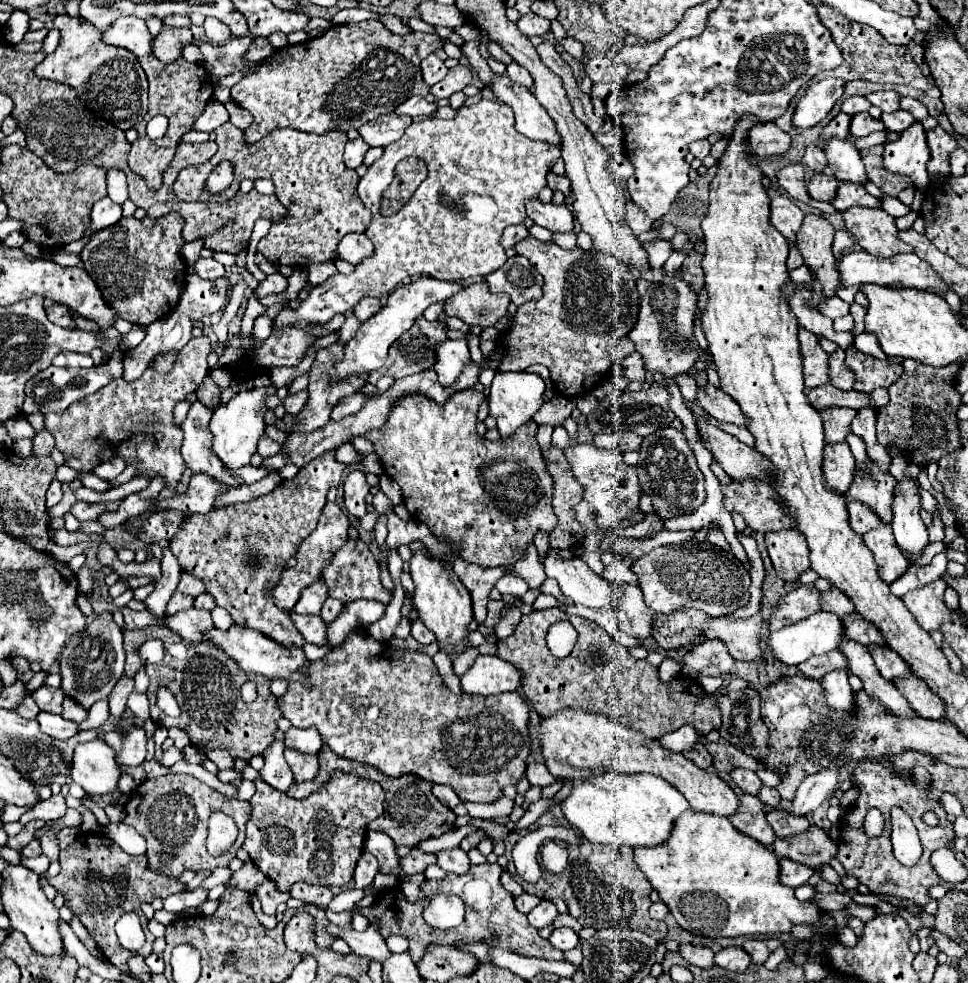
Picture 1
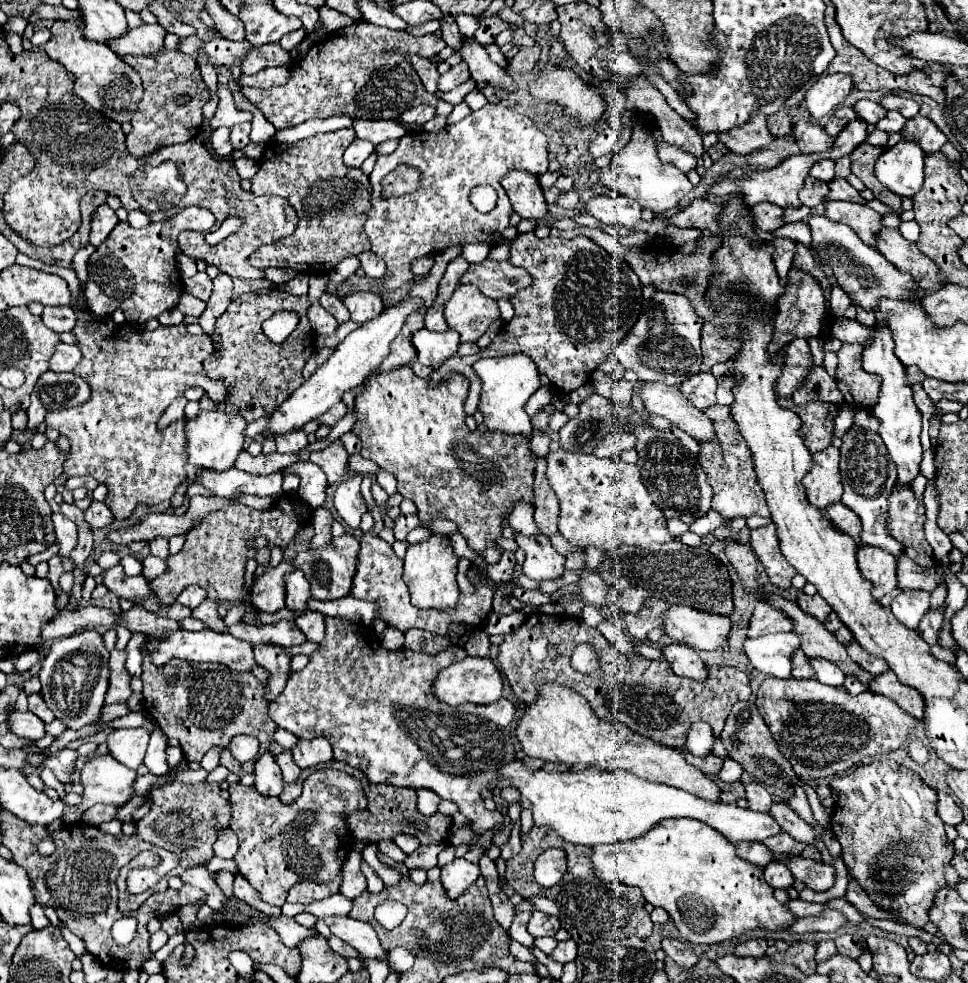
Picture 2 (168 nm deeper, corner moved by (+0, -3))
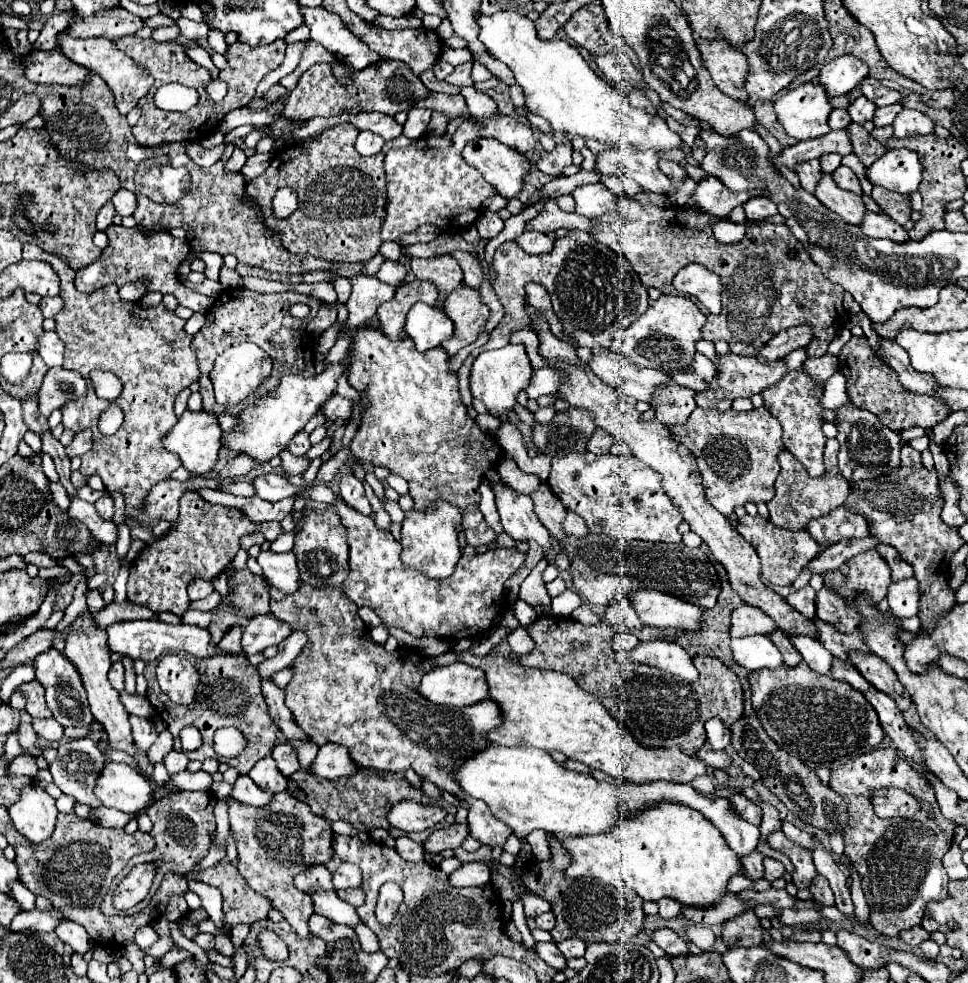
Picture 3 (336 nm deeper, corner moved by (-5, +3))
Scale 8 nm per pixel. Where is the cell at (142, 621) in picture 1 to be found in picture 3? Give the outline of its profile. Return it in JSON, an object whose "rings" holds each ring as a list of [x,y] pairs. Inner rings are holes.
{"rings":[[[115,662],[107,674],[109,678],[109,684],[117,690],[117,692],[123,692],[123,682],[125,682],[125,670],[123,670],[123,664],[121,662]]]}

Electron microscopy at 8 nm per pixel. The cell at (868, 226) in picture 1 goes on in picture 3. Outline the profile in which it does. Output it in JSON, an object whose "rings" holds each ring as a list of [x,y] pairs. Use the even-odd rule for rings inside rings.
{"rings":[[[831,174],[821,176],[821,180],[817,182],[817,188],[815,188],[815,196],[821,204],[825,204],[831,212],[839,214],[845,222],[859,226],[859,220],[865,214],[865,206],[861,202],[861,196],[839,188],[833,182]]]}

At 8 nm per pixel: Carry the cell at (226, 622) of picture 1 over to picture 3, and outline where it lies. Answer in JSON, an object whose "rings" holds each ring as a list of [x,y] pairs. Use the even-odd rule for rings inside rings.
{"rings":[[[265,614],[253,616],[243,630],[243,650],[247,656],[263,652],[267,646],[277,646],[285,636],[289,636],[289,624],[281,624],[281,620]]]}

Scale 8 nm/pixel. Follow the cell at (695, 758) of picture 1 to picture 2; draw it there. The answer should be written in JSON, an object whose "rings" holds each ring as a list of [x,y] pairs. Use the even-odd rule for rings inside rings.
{"rings":[[[708,754],[706,758],[692,758],[692,756],[686,756],[686,760],[688,760],[688,764],[696,766],[698,770],[702,770],[702,772],[708,774],[708,776],[718,774],[718,772],[720,772],[720,766],[722,766],[722,760],[720,760],[718,756],[714,756],[714,754]]]}

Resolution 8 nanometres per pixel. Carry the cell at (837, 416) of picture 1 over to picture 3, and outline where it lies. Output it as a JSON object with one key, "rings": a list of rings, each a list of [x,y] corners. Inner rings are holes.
{"rings":[[[801,370],[789,372],[789,376],[783,376],[777,384],[765,388],[761,392],[765,400],[765,408],[781,422],[783,426],[783,444],[785,448],[805,466],[809,476],[821,476],[825,472],[823,466],[823,448],[825,448],[825,436],[821,432],[821,414],[823,408],[819,404],[821,388],[815,386],[811,378],[807,378]]]}

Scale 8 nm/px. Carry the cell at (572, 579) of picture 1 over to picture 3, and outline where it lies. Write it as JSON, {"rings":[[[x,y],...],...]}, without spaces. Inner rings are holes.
{"rings":[[[495,482],[491,486],[495,492],[495,504],[503,530],[513,538],[535,540],[545,550],[545,554],[549,554],[551,550],[549,530],[535,516],[531,498],[527,494],[515,492],[503,482]]]}

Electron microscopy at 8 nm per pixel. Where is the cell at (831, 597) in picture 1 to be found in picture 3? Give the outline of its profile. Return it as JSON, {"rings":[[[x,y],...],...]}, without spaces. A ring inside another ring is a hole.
{"rings":[[[805,586],[793,594],[789,594],[785,598],[785,602],[795,608],[799,614],[803,614],[805,618],[813,618],[815,616],[815,604],[813,604],[813,598],[815,598],[815,590],[811,586]]]}

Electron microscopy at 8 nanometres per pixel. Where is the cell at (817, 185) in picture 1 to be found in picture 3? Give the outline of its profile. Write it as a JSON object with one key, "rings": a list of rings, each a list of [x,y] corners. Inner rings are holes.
{"rings":[[[809,160],[809,162],[801,162],[795,166],[795,172],[799,176],[801,188],[805,188],[807,192],[813,192],[813,188],[817,186],[817,180],[821,178],[821,168],[819,168],[819,160]]]}

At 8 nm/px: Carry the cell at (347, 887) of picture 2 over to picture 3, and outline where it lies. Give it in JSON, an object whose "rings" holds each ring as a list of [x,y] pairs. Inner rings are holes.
{"rings":[[[341,864],[337,872],[333,874],[333,886],[335,890],[347,890],[357,888],[361,884],[361,870],[355,864]]]}

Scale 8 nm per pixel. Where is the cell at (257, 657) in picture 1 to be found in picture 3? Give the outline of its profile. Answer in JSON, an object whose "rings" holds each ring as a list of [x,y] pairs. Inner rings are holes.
{"rings":[[[127,620],[127,622],[111,624],[109,628],[105,628],[105,632],[107,632],[109,652],[117,652],[121,656],[143,660],[143,662],[157,660],[169,652],[185,652],[185,654],[193,654],[195,658],[207,658],[207,656],[221,654],[221,648],[209,644],[209,632],[199,626],[187,626],[187,624],[171,626],[159,620]]]}

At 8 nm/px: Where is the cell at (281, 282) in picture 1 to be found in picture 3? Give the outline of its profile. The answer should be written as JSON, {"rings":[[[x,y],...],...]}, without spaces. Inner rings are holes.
{"rings":[[[229,288],[223,290],[215,304],[209,308],[207,312],[207,322],[205,326],[193,336],[191,340],[191,350],[197,354],[197,362],[199,362],[199,394],[203,396],[203,410],[211,412],[211,414],[221,414],[225,412],[225,408],[215,402],[213,398],[213,384],[209,380],[209,372],[213,368],[213,360],[229,346],[233,344],[241,344],[241,342],[253,342],[259,348],[263,348],[271,360],[273,360],[273,372],[265,378],[263,383],[257,388],[255,397],[261,398],[265,396],[265,392],[271,392],[281,376],[285,374],[301,374],[301,376],[315,376],[315,368],[313,368],[313,360],[315,360],[315,342],[311,338],[307,338],[305,326],[307,320],[313,318],[319,310],[319,300],[313,296],[303,296],[297,292],[281,292],[281,294],[261,294],[261,292],[253,292],[247,288]],[[293,304],[307,304],[313,306],[313,312],[307,318],[295,318],[291,316],[289,308]]]}

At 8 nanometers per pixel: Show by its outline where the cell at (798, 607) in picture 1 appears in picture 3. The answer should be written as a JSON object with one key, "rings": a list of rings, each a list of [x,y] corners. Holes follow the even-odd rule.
{"rings":[[[741,604],[731,612],[731,638],[743,638],[751,634],[769,634],[777,630],[777,624],[759,608]]]}

